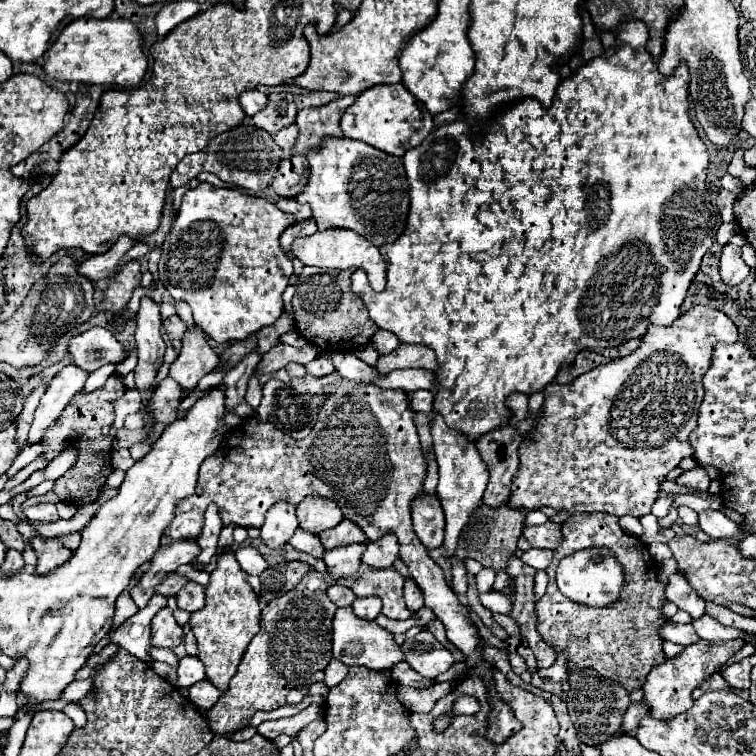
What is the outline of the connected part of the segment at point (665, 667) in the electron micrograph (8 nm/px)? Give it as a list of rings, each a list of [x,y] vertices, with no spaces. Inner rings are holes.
[[[730,640],[730,642],[696,642],[692,646],[686,646],[684,652],[676,658],[668,658],[664,664],[656,666],[650,670],[646,684],[642,686],[644,690],[644,702],[650,708],[652,718],[660,720],[672,720],[674,716],[686,712],[692,706],[692,690],[700,686],[710,674],[718,672],[720,666],[732,658],[740,648],[744,646],[744,640]]]

